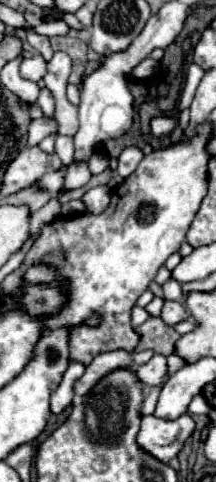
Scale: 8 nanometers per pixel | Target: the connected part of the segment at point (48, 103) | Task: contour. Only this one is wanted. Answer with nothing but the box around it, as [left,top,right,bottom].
[36,89,54,119]

